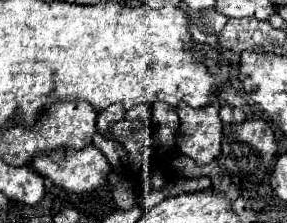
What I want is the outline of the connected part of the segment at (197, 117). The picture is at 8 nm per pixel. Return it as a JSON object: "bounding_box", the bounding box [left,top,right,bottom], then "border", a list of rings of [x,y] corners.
{"bounding_box":[177,101,223,165],"border":[[[217,101],[213,105],[197,107],[197,109],[189,107],[187,103],[177,107],[179,121],[181,121],[181,125],[177,129],[177,147],[181,149],[183,155],[191,157],[197,165],[209,165],[221,153],[221,137],[223,137],[221,129],[223,129],[223,125],[221,125],[221,119],[219,119],[219,107],[221,105]]]}

